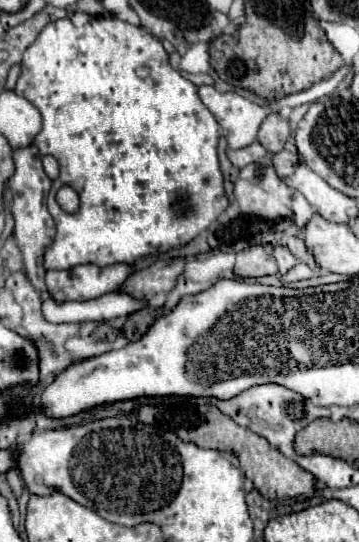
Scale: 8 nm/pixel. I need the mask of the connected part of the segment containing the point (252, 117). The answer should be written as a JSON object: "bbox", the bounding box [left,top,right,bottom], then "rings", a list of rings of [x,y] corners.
{"bbox":[199,85,273,149],"rings":[[[201,85],[199,97],[215,115],[231,149],[243,149],[257,141],[261,121],[273,111],[271,105],[259,105],[235,91],[221,93],[215,87]]]}

